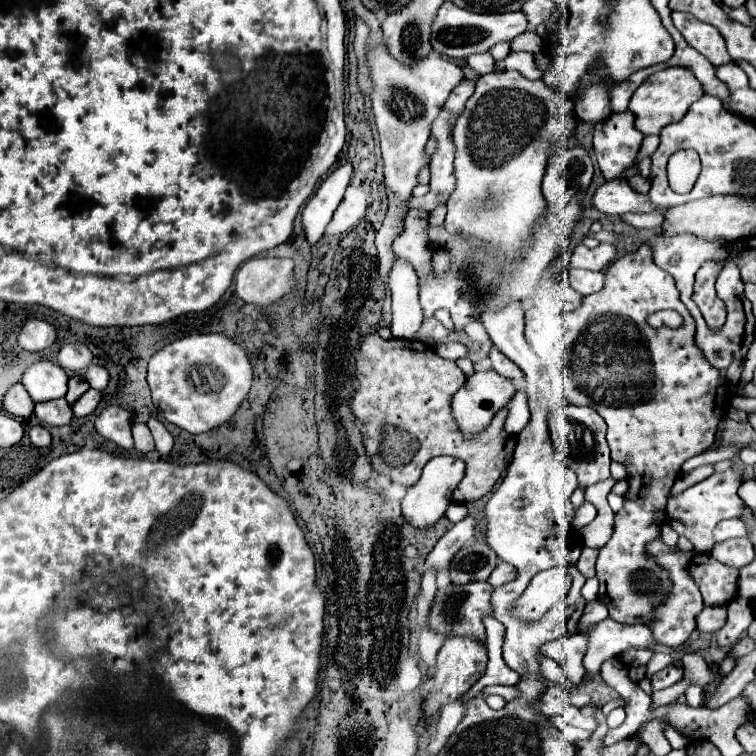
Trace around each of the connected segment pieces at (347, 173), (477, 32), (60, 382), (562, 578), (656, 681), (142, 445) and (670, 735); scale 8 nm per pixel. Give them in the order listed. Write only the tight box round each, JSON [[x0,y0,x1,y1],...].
[[302,162,352,244],[432,2,528,58],[22,360,68,402],[512,568,572,620],[652,665,683,691],[132,424,154,454],[665,726,690,749]]

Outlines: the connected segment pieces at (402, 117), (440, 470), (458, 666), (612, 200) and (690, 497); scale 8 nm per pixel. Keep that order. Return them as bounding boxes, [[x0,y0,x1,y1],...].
[[368,42,464,202],[402,456,466,528],[422,636,488,716],[594,178,656,214],[666,470,748,554]]

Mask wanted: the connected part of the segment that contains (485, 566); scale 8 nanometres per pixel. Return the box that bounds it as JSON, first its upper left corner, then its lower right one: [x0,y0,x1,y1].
[450,542,498,584]

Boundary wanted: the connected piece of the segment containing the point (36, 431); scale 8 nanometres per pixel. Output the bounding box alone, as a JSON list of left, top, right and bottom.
[30,426,50,448]

